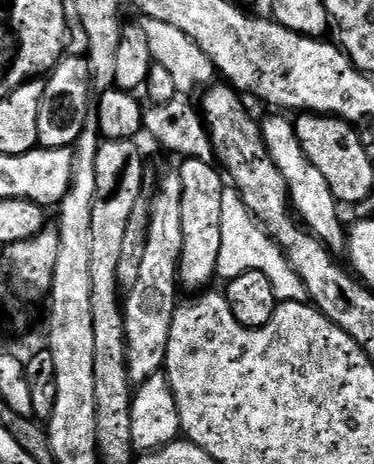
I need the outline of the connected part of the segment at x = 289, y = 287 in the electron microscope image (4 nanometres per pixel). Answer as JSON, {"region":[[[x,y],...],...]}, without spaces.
{"region":[[[226,187],[222,197],[222,244],[217,274],[220,279],[229,281],[252,270],[262,271],[270,279],[277,302],[309,302],[307,287],[284,252],[245,207],[240,193],[234,187]]]}

